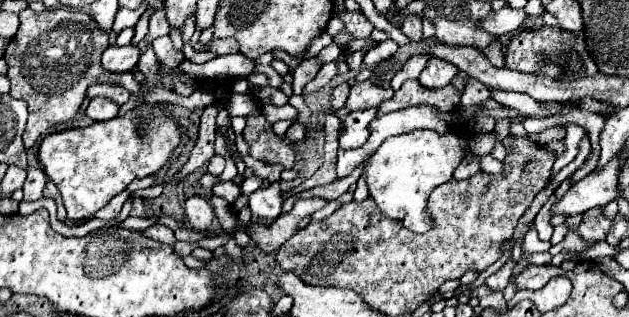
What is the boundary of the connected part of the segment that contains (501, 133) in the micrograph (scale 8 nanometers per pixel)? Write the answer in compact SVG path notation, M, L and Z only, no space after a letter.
M518 118L513 120L500 120L495 124L494 132L497 132L497 140L502 142L505 137L509 135L509 126L513 123L523 123L525 119L519 120Z

